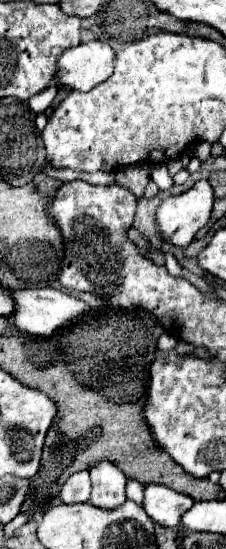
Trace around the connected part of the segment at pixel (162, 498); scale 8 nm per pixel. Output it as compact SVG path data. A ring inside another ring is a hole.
M162 484L144 486L144 510L160 526L166 528L178 526L180 516L190 508L192 502L194 502L192 498L172 492L172 488L164 488Z

